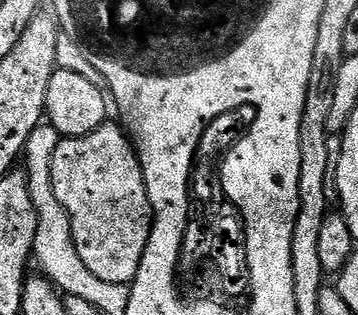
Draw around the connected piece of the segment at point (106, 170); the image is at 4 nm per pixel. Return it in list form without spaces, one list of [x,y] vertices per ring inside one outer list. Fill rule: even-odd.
[[[106,122],[91,134],[61,139],[51,162],[51,182],[71,218],[69,235],[87,270],[103,282],[132,285],[147,250],[153,207],[137,151],[124,127]]]

